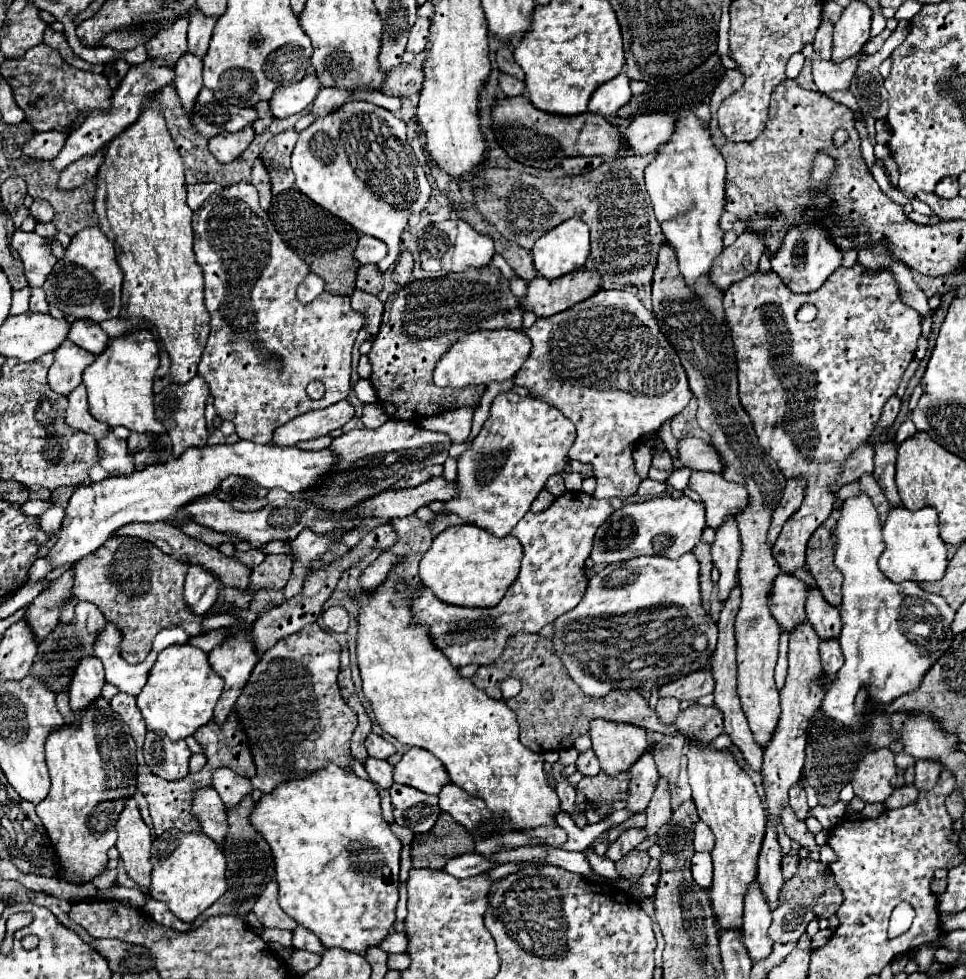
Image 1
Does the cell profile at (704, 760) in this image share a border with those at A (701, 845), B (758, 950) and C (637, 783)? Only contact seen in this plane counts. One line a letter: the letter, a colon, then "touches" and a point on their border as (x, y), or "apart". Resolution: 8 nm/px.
A: touches (711, 831)
B: touches (744, 905)
C: apart

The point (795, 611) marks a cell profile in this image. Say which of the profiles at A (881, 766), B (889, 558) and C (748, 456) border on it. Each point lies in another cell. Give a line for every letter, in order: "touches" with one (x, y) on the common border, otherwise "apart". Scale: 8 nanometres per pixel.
A: apart
B: apart
C: touches (769, 602)

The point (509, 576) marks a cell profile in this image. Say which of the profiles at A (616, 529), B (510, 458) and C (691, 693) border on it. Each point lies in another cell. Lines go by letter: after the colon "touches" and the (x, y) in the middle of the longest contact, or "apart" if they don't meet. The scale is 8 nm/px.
A: apart
B: touches (486, 530)
C: apart

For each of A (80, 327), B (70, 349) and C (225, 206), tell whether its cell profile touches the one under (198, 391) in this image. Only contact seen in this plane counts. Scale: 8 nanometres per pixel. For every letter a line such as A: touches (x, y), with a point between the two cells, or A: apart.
A: apart
B: apart
C: touches (205, 381)

